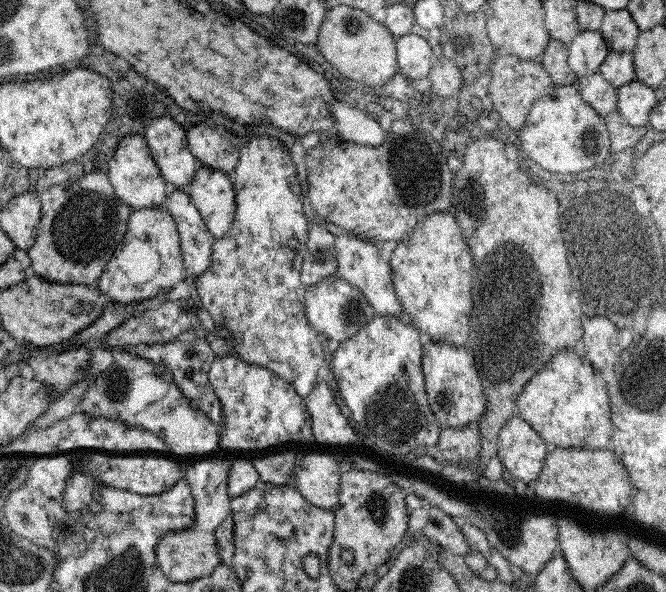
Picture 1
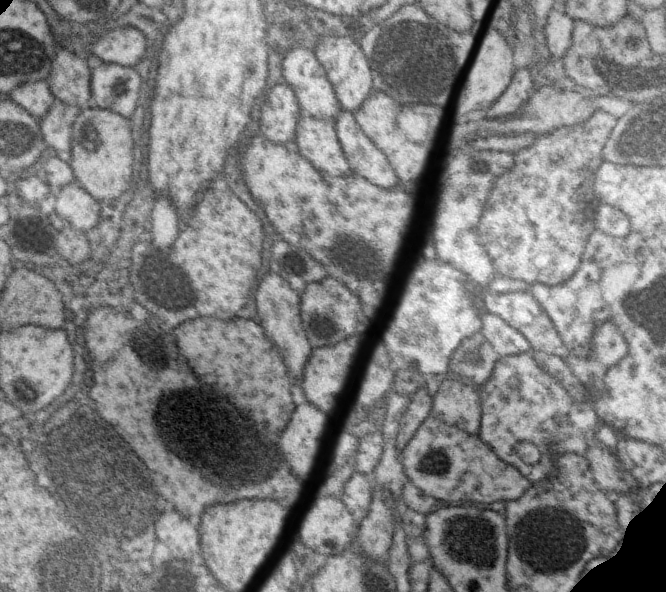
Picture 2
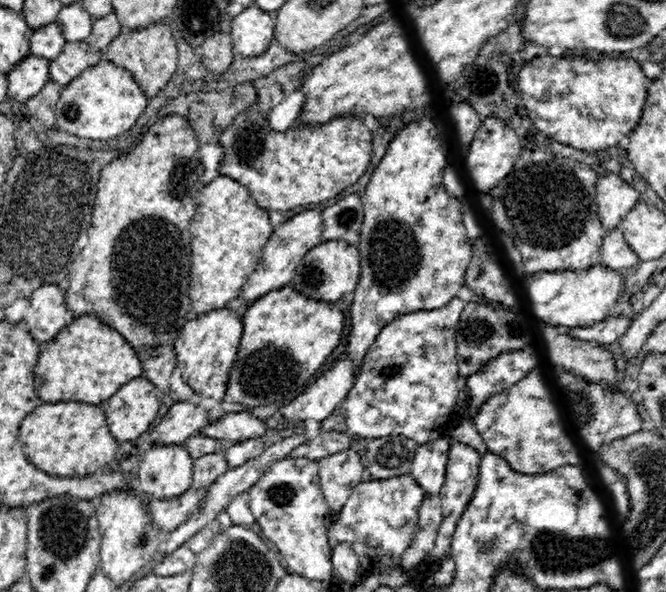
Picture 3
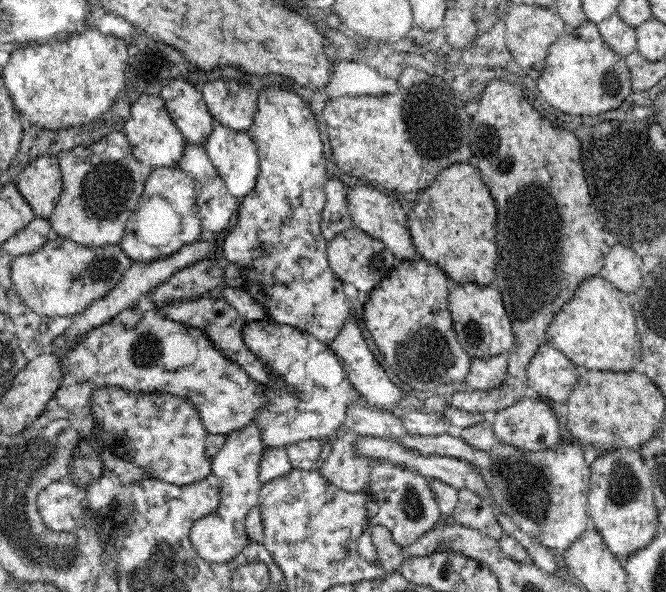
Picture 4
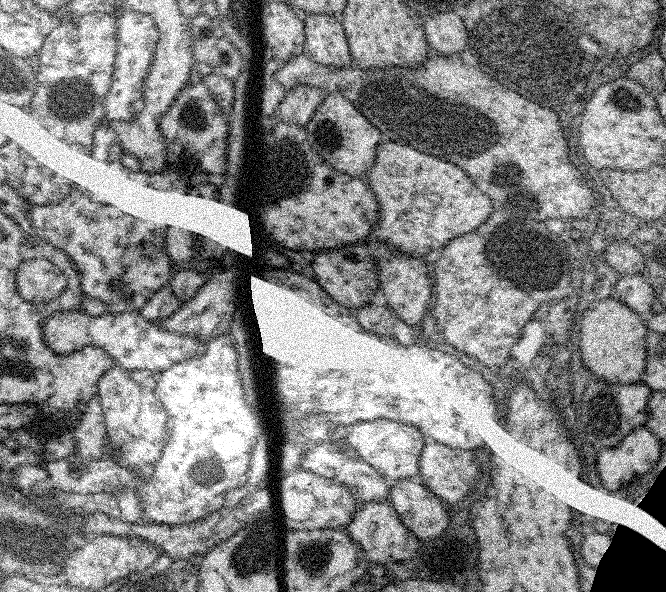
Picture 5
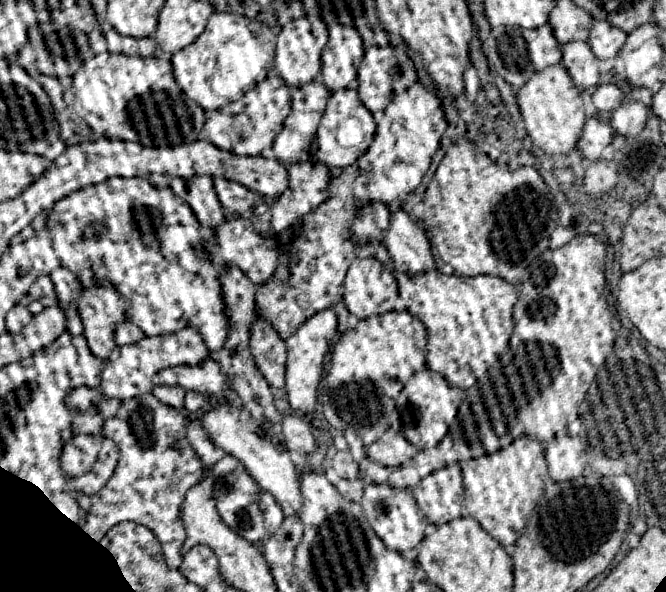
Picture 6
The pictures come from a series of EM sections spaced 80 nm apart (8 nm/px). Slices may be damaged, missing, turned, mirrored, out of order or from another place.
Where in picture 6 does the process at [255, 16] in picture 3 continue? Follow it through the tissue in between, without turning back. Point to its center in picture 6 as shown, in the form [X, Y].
[597, 134]

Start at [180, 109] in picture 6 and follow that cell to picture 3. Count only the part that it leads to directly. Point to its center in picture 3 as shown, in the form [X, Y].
[582, 298]

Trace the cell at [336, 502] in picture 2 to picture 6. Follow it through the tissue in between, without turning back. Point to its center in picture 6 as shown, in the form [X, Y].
[397, 520]

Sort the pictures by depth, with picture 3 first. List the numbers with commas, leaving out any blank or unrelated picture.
3, 2, 1, 4, 5, 6

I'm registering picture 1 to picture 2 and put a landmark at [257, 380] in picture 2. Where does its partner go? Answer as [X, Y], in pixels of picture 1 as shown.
[435, 299]

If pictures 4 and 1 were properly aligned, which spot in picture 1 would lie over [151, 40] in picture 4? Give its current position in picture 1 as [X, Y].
[138, 74]

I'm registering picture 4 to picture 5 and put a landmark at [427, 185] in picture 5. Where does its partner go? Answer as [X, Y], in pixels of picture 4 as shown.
[470, 225]

